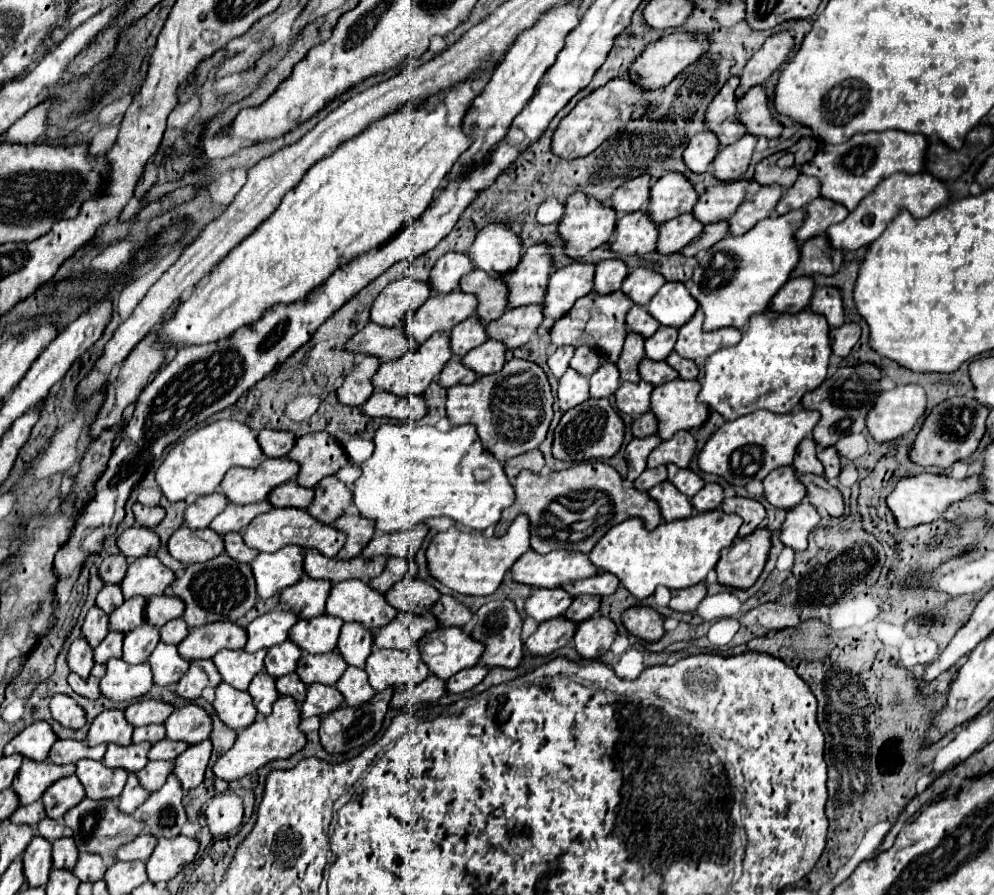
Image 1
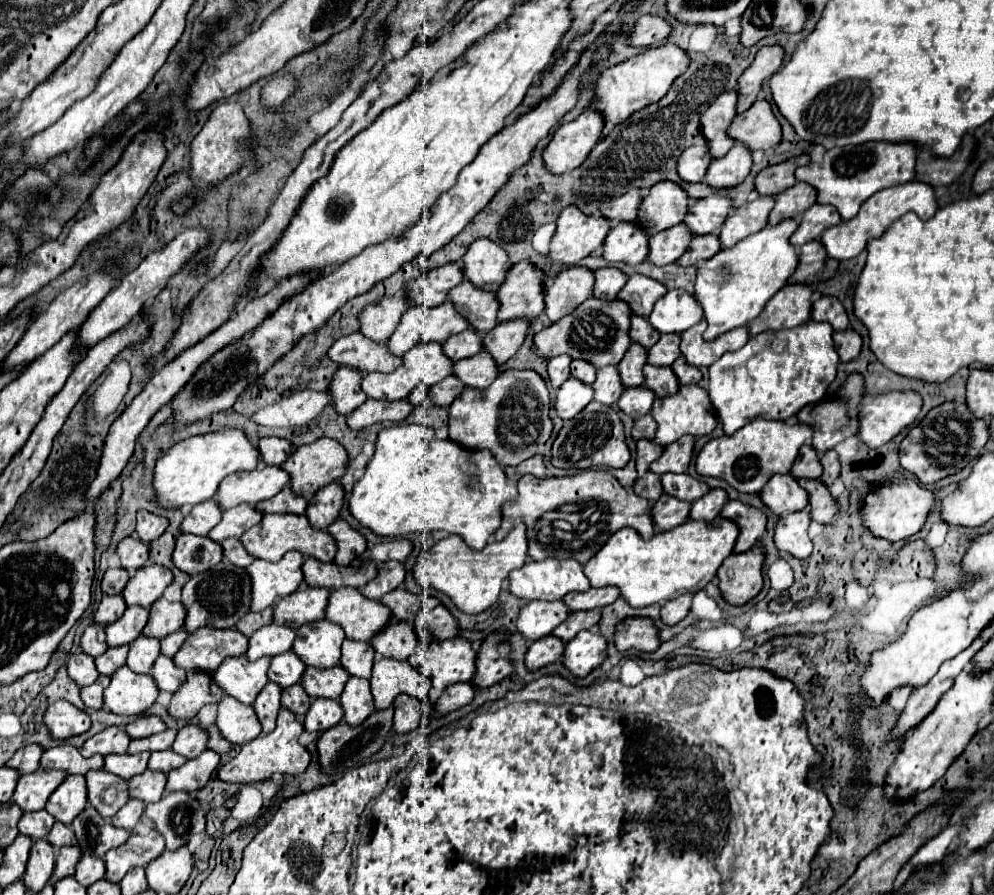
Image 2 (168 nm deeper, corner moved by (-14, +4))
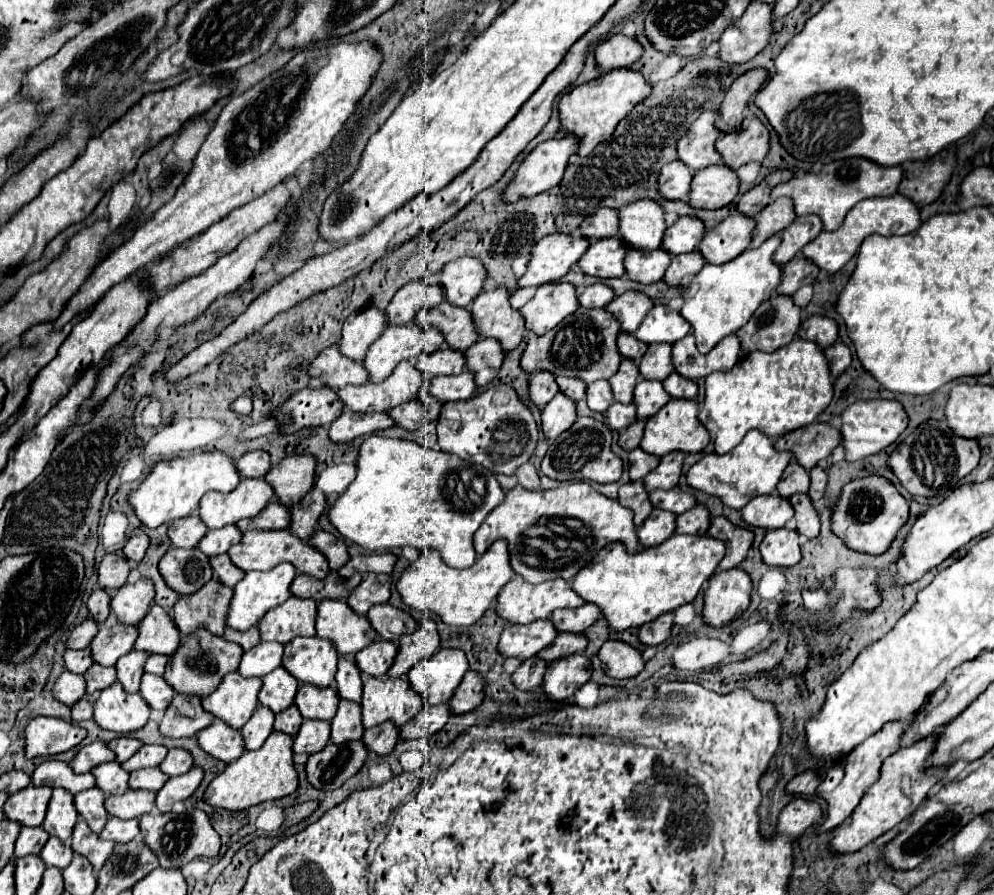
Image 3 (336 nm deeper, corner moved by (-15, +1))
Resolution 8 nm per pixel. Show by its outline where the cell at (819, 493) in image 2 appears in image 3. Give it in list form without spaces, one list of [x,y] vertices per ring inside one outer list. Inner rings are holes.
[[[793,495],[789,503],[793,505],[793,511],[795,511],[795,521],[797,521],[795,531],[799,535],[805,535],[807,539],[817,537],[819,535],[819,513],[815,511],[811,499],[807,495]]]

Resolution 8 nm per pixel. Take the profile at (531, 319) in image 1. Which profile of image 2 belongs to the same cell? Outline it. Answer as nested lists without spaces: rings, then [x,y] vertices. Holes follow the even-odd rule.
[[[510,320],[506,324],[498,324],[484,336],[484,350],[490,352],[498,364],[504,364],[524,344],[528,330],[530,324],[526,324],[526,320]]]

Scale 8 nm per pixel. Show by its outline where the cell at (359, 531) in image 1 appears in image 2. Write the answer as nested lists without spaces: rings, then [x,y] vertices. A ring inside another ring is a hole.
[[[338,518],[334,524],[330,524],[328,532],[338,542],[338,554],[336,554],[334,562],[340,566],[350,564],[358,554],[362,554],[366,550],[366,538],[342,518]]]

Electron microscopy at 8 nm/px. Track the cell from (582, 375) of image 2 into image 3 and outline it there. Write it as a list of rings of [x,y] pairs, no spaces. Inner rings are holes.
[[[559,377],[557,379],[559,391],[563,395],[567,395],[573,401],[579,401],[585,397],[585,383],[581,379],[573,379],[573,377]]]

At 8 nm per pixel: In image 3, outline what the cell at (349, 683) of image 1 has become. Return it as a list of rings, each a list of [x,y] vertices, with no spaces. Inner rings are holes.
[[[341,701],[337,715],[331,721],[331,743],[341,745],[347,741],[357,741],[363,737],[361,725],[361,707],[351,701]]]

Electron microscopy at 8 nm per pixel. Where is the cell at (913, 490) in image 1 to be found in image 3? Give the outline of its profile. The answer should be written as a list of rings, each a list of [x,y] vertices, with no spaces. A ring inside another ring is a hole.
[[[869,475],[857,477],[843,485],[841,495],[831,507],[831,531],[853,551],[881,555],[889,549],[897,531],[905,525],[909,517],[909,503],[899,495],[895,485],[885,477]]]

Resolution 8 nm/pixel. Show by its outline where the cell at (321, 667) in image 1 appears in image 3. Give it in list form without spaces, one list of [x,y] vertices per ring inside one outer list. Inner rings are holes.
[[[303,685],[297,689],[295,705],[303,719],[321,719],[331,721],[335,717],[339,697],[333,687],[319,689],[313,685]]]

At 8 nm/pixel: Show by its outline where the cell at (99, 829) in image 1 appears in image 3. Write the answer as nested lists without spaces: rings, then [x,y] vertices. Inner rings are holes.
[[[83,819],[77,821],[73,835],[71,835],[71,849],[75,853],[83,855],[85,859],[89,859],[89,863],[95,867],[95,871],[99,871],[103,867],[103,863],[109,859],[113,845],[115,843],[111,843],[111,841],[101,841],[99,835],[95,835]]]

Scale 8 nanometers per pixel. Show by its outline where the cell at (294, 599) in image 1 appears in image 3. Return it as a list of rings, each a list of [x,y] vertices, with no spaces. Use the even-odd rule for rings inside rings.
[[[291,597],[285,603],[271,609],[259,621],[261,641],[277,641],[285,645],[293,637],[313,637],[315,635],[315,615],[317,615],[315,601]]]

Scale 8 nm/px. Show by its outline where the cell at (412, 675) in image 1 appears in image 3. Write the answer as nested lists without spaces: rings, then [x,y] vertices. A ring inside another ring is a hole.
[[[363,675],[361,709],[365,729],[371,729],[385,721],[401,727],[423,709],[423,699],[417,691],[411,689],[405,677],[389,679]]]

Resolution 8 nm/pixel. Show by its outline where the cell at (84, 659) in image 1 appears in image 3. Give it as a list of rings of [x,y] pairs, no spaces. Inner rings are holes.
[[[63,671],[63,675],[53,685],[53,697],[59,703],[67,705],[67,707],[75,705],[83,695],[85,695],[85,679],[83,679],[83,675]]]

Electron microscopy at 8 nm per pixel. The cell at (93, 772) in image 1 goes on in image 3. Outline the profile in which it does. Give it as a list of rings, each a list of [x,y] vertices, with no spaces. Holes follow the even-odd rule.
[[[97,787],[87,789],[87,791],[81,791],[73,799],[75,809],[87,821],[87,825],[91,827],[91,831],[95,831],[95,833],[99,833],[105,827],[107,819],[109,819],[107,811],[103,807],[103,801],[105,801],[105,795]]]

